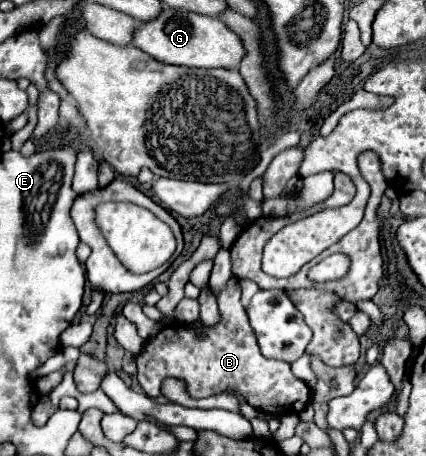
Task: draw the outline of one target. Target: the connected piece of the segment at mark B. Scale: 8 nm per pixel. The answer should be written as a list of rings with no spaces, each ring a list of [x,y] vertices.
[[[236,276],[228,280],[224,292],[220,292],[216,300],[220,310],[220,320],[214,326],[204,326],[200,320],[184,326],[168,324],[144,344],[142,352],[136,356],[138,382],[142,390],[148,396],[158,396],[162,380],[166,376],[174,376],[186,380],[190,396],[196,399],[222,392],[238,392],[250,406],[268,414],[274,414],[276,407],[280,412],[280,406],[304,408],[310,402],[308,384],[292,374],[288,362],[264,358],[260,354],[246,310],[240,304],[240,284]]]

